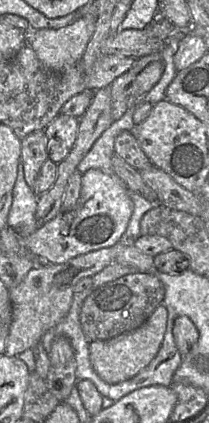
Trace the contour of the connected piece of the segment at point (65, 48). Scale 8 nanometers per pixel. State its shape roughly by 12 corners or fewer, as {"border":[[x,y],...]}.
{"border":[[81,17],[66,27],[25,31],[44,66],[80,63],[95,27]]}

